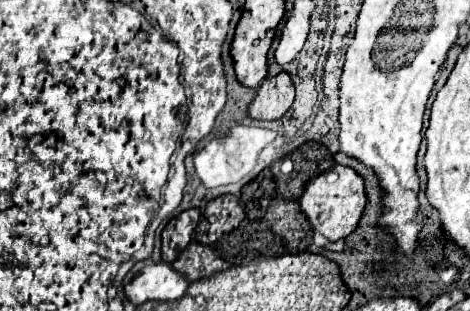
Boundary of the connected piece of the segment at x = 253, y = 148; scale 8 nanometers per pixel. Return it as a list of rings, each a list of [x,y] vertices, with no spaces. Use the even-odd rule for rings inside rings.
[[[234,126],[228,134],[210,140],[194,156],[194,166],[196,166],[196,174],[198,174],[200,182],[208,190],[212,190],[212,188],[216,188],[216,182],[218,182],[218,186],[224,186],[224,184],[234,184],[234,182],[242,180],[256,166],[256,160],[258,160],[258,154],[262,152],[262,148],[266,148],[274,138],[276,138],[276,132],[268,130],[268,128]]]

